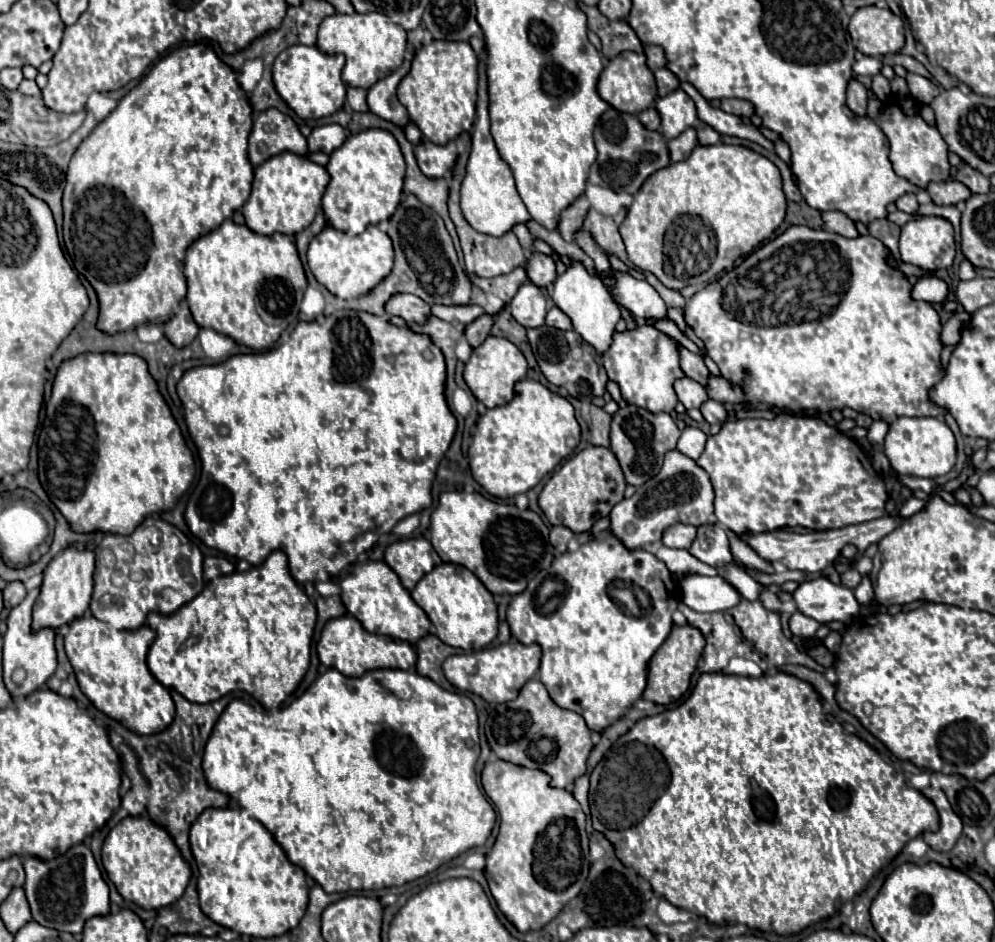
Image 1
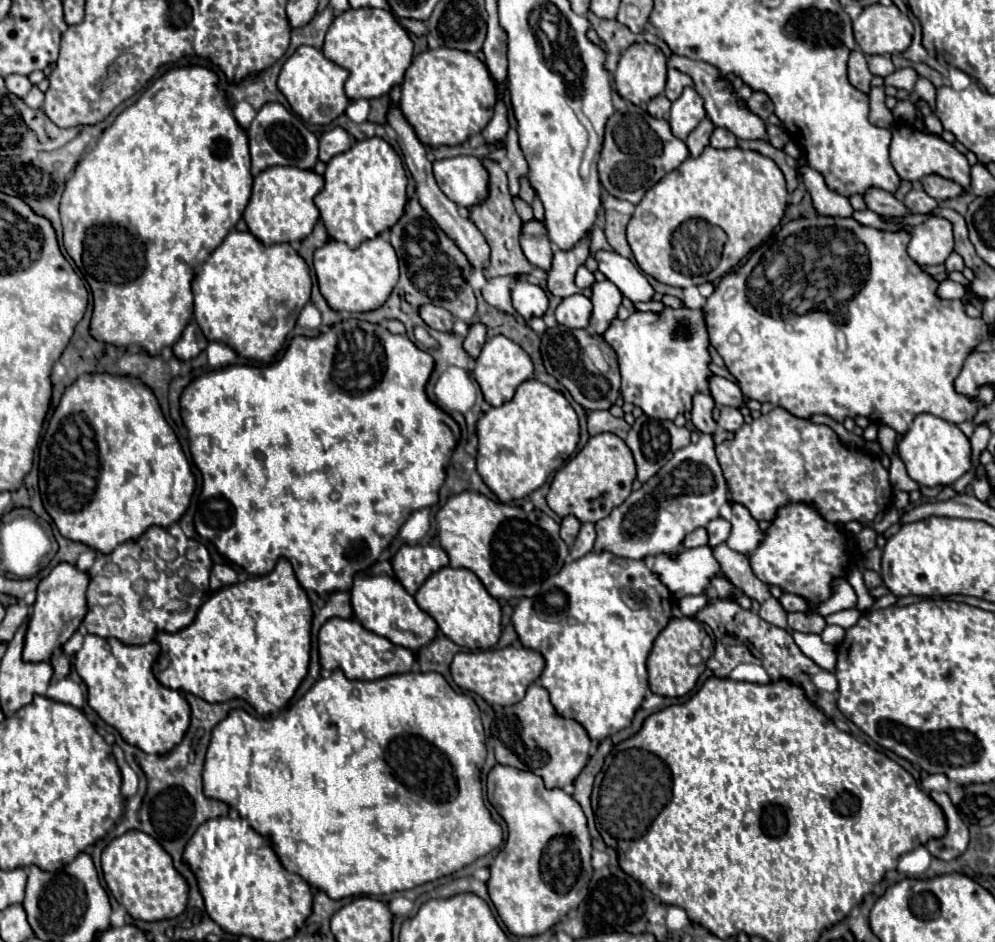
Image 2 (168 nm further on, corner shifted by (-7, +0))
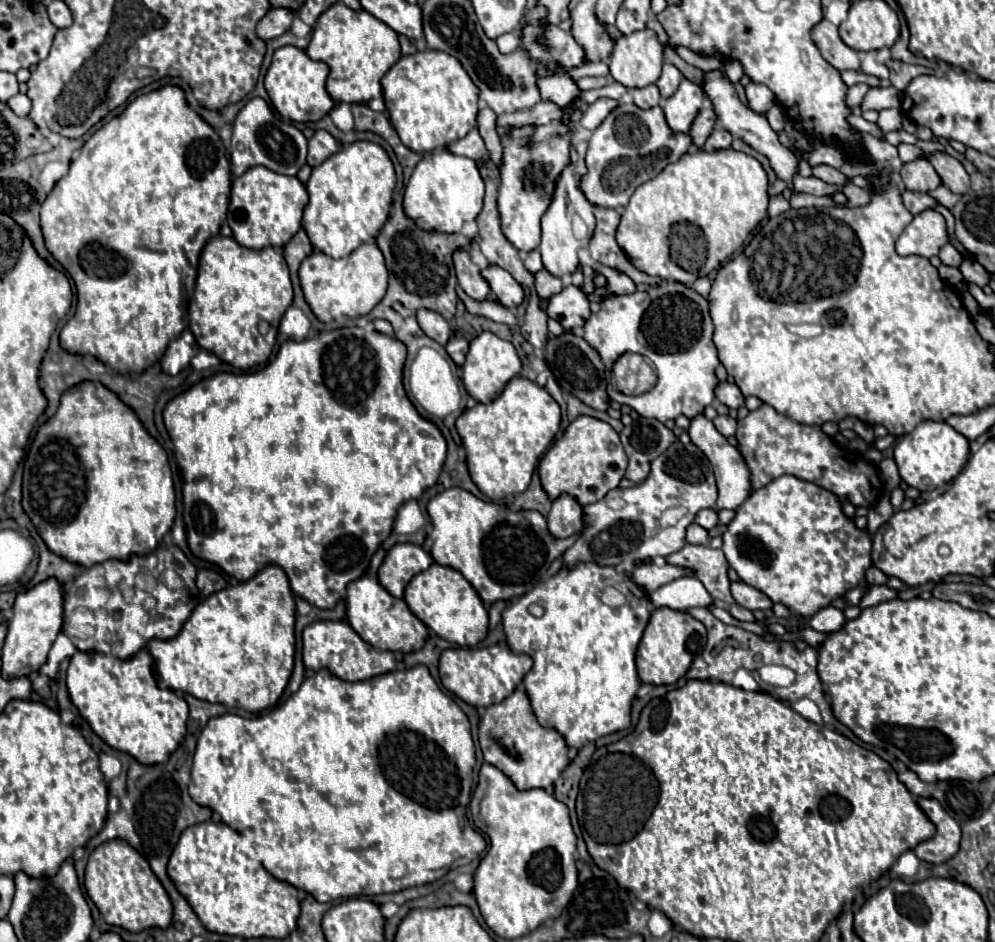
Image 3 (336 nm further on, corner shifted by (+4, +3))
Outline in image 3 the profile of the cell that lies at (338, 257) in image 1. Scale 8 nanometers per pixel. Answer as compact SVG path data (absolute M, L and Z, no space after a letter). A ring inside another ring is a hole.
M371 241L357 247L351 255L333 259L325 255L323 251L313 251L299 269L301 287L305 293L305 299L317 319L321 321L333 321L341 317L361 317L381 301L387 289L387 269L381 249Z

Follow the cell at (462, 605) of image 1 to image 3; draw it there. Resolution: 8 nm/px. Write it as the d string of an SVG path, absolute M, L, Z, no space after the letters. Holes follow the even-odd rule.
M433 563L427 571L415 575L405 587L409 609L439 637L461 647L475 647L487 637L487 609L471 583L453 567Z

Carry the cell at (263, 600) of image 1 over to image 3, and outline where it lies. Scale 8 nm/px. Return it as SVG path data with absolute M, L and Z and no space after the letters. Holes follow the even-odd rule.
M267 565L249 581L241 581L205 597L185 621L177 637L165 641L151 639L147 649L155 663L157 685L163 689L179 689L197 699L223 703L251 713L273 707L291 677L291 651L295 653L295 595L285 571L277 565Z

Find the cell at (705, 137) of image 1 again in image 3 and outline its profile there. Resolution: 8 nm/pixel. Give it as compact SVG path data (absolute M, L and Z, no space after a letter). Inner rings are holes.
M713 129L713 133L709 135L709 139L705 141L705 151L719 151L719 149L729 149L731 147L733 137L729 133L725 133L723 129Z

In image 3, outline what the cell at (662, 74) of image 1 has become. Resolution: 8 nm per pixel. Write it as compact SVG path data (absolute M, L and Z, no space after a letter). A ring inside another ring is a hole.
M665 63L663 65L663 73L661 73L661 77L659 77L659 81L655 85L661 91L661 97L667 99L677 91L679 81L681 81L681 71L677 67L673 67L671 63Z

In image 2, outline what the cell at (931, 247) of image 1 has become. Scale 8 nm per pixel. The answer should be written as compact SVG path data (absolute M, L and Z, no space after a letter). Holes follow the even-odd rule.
M930 216L926 222L912 228L912 240L908 244L908 256L926 266L944 264L954 250L952 224L946 218Z

